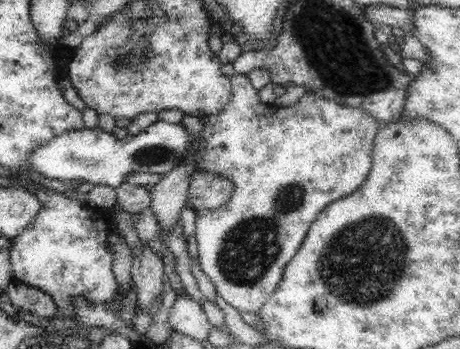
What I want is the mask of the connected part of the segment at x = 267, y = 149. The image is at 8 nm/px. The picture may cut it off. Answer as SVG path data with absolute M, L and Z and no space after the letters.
M235 74L231 78L231 85L233 85L233 98L231 104L225 108L225 112L221 114L213 114L213 116L206 116L206 123L204 130L201 132L203 139L205 139L205 148L201 150L201 158L199 164L196 165L196 170L209 171L219 173L225 177L229 177L235 183L235 192L233 198L229 200L227 206L217 208L217 210L203 210L201 214L196 214L196 229L194 232L193 245L197 247L199 254L199 270L205 274L209 282L213 284L217 295L221 297L231 308L235 308L237 312L253 314L256 313L263 304L269 300L277 290L280 280L283 276L283 270L288 264L289 260L295 256L298 248L301 246L306 232L309 230L311 223L316 219L316 216L329 204L336 200L341 200L359 190L361 184L367 180L372 166L372 152L375 137L379 132L380 124L366 112L362 110L355 110L353 108L345 108L332 100L325 100L320 96L315 96L314 93L307 91L305 96L295 103L295 106L279 107L272 111L269 104L261 104L258 97L258 92L250 85L249 79L246 75Z

